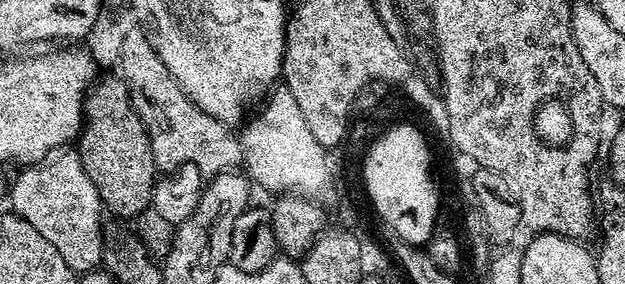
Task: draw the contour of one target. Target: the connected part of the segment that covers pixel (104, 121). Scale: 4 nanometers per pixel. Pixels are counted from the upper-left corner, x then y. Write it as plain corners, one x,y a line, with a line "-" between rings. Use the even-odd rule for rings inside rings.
116,76
116,78
104,78
101,77
99,81
91,87
90,93
87,95
84,103
84,117
86,121
83,123
82,129
78,135
78,153
82,164
86,168
86,172
90,176
90,180
94,180
94,188
98,188
98,196
100,197
103,209
108,210
112,214
117,214
120,218
136,218
145,209
146,211
151,207
152,204
152,190
156,187
158,181
158,169
155,164
155,158
151,152
151,144
148,139
148,133
146,128
142,124
142,120
138,116
138,112
132,107
132,97
128,94
128,84
124,81
123,77

